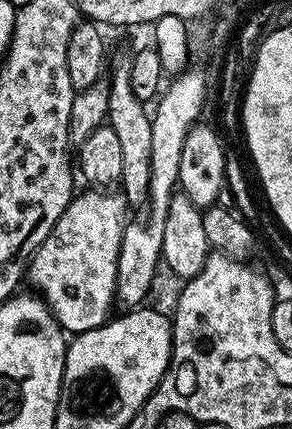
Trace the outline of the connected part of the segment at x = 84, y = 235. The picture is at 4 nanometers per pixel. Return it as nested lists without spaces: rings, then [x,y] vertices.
[[[95,187],[87,191],[73,196],[50,235],[37,247],[26,274],[27,284],[37,289],[33,290],[68,335],[97,329],[109,320],[116,300],[118,251],[130,220],[130,206],[123,192],[101,191]]]

